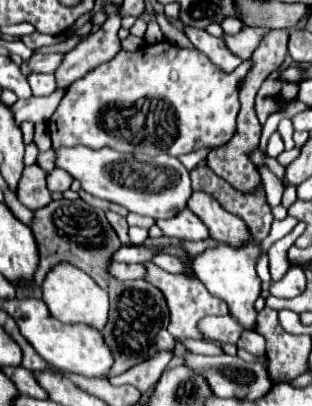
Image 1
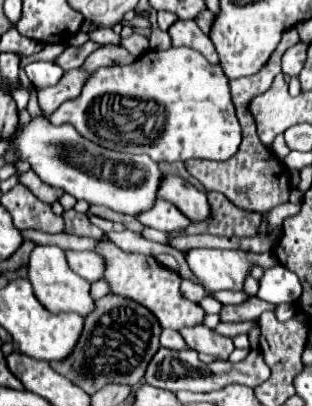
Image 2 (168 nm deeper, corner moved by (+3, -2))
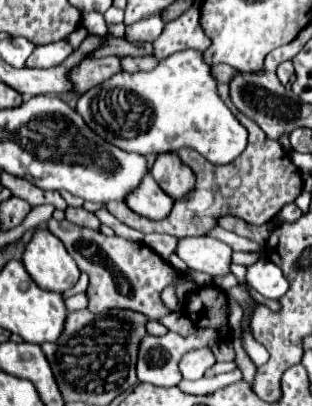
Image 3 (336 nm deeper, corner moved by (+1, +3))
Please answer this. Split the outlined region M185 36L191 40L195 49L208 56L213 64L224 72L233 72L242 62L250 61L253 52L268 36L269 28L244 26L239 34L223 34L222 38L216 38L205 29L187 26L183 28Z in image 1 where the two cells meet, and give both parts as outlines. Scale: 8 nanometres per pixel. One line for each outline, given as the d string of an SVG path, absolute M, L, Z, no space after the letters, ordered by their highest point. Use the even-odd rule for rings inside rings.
M244 26L239 30L239 34L223 34L222 40L225 42L225 47L229 53L234 57L240 58L242 62L250 61L253 52L264 41L264 38L268 36L270 32L269 28L260 28L253 26Z
M185 25L182 32L191 40L190 42L195 46L195 49L208 56L209 60L217 65L220 70L233 72L242 63L240 58L229 53L222 38L208 34L205 29Z

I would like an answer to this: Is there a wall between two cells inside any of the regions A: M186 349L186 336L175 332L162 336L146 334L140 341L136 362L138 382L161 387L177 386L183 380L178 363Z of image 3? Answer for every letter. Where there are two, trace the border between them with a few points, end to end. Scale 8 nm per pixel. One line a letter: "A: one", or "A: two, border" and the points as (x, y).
A: one

